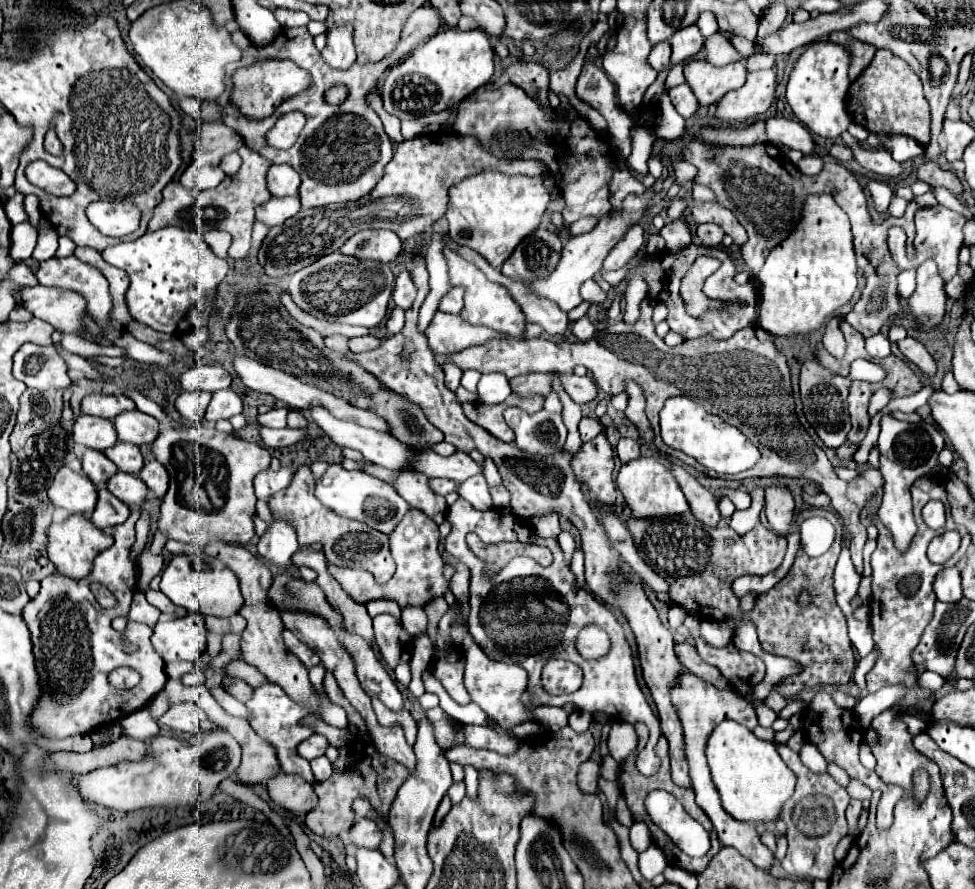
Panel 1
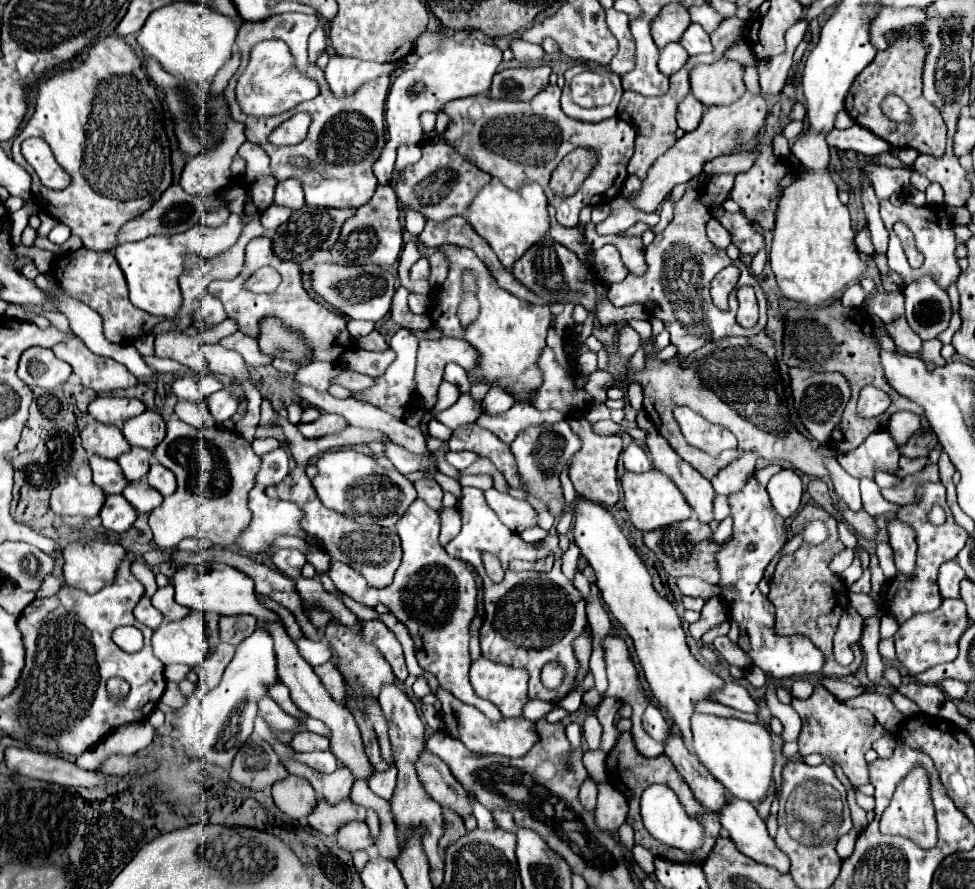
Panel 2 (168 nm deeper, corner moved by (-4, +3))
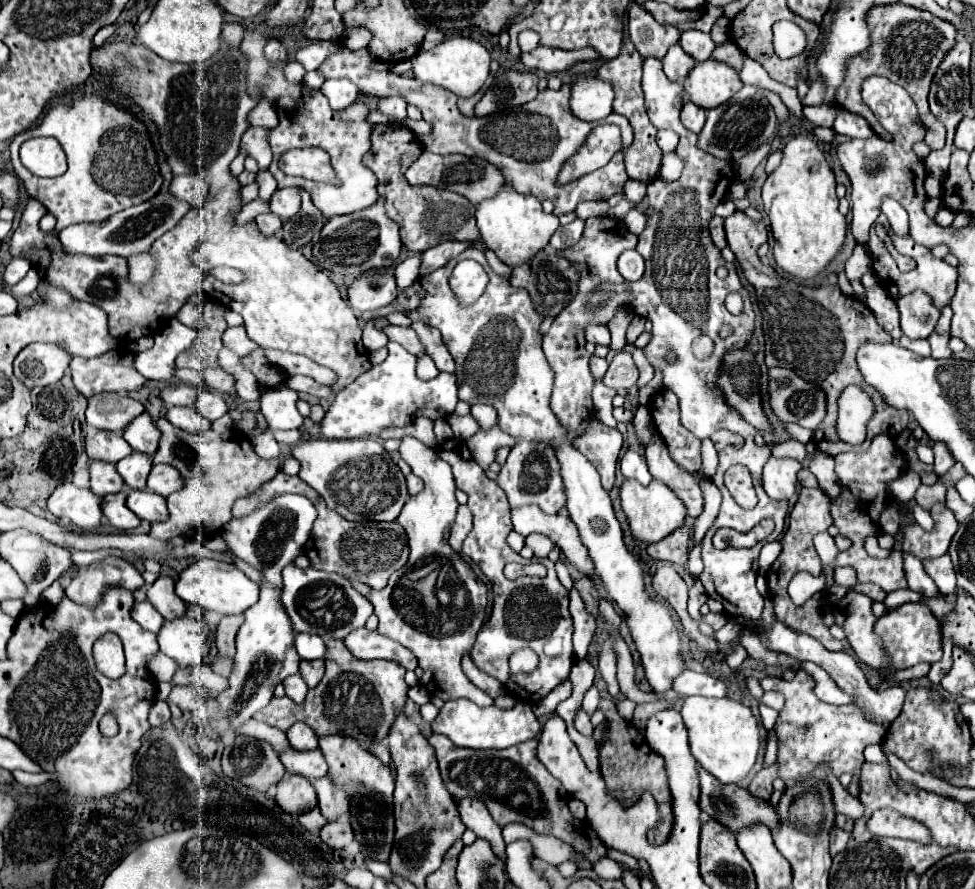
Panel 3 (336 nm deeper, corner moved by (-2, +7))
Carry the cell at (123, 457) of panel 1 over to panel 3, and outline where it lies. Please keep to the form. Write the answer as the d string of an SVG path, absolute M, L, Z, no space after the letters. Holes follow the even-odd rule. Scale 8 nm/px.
M133 452L127 458L119 460L115 466L117 466L117 472L121 474L127 488L145 490L145 480L147 480L147 474L149 474L149 470L153 466L149 456Z

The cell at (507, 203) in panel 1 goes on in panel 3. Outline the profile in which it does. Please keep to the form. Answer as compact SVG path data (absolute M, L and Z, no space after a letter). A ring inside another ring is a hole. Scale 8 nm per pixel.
M503 188L497 196L483 200L477 206L477 228L481 232L481 240L489 250L497 254L501 262L505 262L511 268L517 268L531 260L539 250L543 250L553 232L559 228L559 220L553 214L545 214L541 210L541 202L535 200L535 196L519 194L515 190Z

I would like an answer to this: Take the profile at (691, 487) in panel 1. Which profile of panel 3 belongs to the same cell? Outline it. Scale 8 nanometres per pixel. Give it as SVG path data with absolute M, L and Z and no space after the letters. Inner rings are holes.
M651 438L651 442L645 448L645 458L649 464L651 476L667 484L677 494L677 498L683 500L687 508L687 516L697 518L699 512L703 510L703 496L701 496L699 480L671 460L667 446L663 444L661 438Z

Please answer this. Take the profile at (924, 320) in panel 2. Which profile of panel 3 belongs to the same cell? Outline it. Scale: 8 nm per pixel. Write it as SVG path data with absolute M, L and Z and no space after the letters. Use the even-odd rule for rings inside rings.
M913 292L897 300L901 312L901 330L909 340L929 338L941 312L931 304L925 292Z

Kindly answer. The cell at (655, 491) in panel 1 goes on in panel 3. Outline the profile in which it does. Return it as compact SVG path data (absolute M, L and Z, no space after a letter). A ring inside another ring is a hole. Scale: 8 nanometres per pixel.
M625 480L621 484L621 506L629 522L629 530L635 540L643 544L655 544L657 540L663 540L671 532L675 532L685 522L685 508L683 502L667 488L665 484L659 484L653 480L649 486L639 484L637 480Z

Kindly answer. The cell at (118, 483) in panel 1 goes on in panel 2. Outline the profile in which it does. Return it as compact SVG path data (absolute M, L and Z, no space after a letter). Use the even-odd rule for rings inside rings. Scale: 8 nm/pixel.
M147 480L129 482L121 494L131 502L137 512L151 512L163 502L163 496L155 488L151 488Z

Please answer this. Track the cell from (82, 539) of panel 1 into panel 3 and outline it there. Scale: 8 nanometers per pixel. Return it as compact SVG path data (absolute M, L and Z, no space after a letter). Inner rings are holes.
M107 556L105 560L87 566L87 570L77 570L65 594L75 604L97 606L103 598L105 588L111 588L111 586L121 586L135 592L137 588L143 586L143 578L123 558Z

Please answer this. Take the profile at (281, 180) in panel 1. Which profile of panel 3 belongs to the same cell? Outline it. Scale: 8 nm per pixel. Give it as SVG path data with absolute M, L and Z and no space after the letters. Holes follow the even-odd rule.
M293 188L275 190L275 194L271 198L271 212L277 214L283 222L291 220L299 212L299 208L301 208L301 200Z

